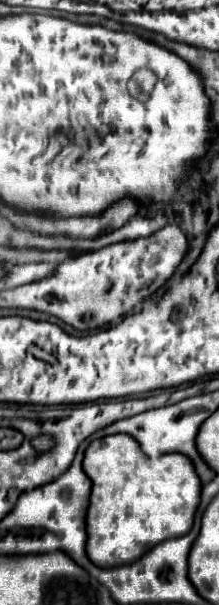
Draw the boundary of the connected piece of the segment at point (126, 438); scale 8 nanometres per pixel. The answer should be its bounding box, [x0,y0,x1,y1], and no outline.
[83,433,201,567]

